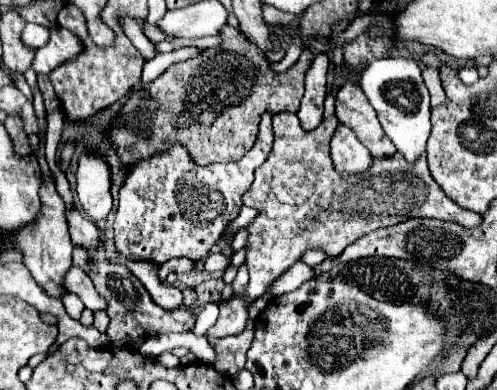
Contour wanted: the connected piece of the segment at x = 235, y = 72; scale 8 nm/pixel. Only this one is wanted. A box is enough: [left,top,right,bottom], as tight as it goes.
[107,27,314,169]

